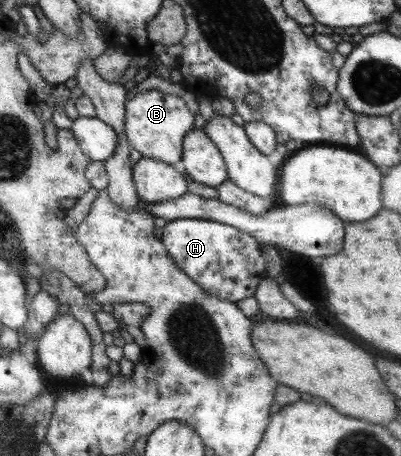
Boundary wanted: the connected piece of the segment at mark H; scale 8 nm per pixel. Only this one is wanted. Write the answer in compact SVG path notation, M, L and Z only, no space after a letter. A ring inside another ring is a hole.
M180 217L162 226L160 239L171 262L208 296L232 303L253 297L261 280L267 277L259 244L238 228L211 220Z

